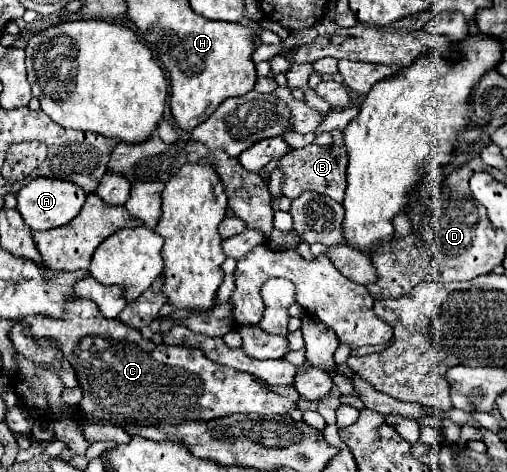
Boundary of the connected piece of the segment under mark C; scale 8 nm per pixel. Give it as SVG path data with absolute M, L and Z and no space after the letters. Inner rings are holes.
M76 298L66 306L64 318L48 318L48 316L28 316L28 336L44 344L44 338L56 338L64 358L74 366L78 384L82 388L80 408L96 416L98 420L108 420L114 426L124 428L124 424L140 424L140 426L176 426L188 420L212 420L222 418L236 412L254 412L254 414L288 414L298 400L298 392L294 386L268 386L256 376L246 372L236 372L234 368L220 366L204 356L198 348L188 346L166 346L154 344L152 340L144 340L142 334L120 320L108 320L100 316L96 304L88 298Z

